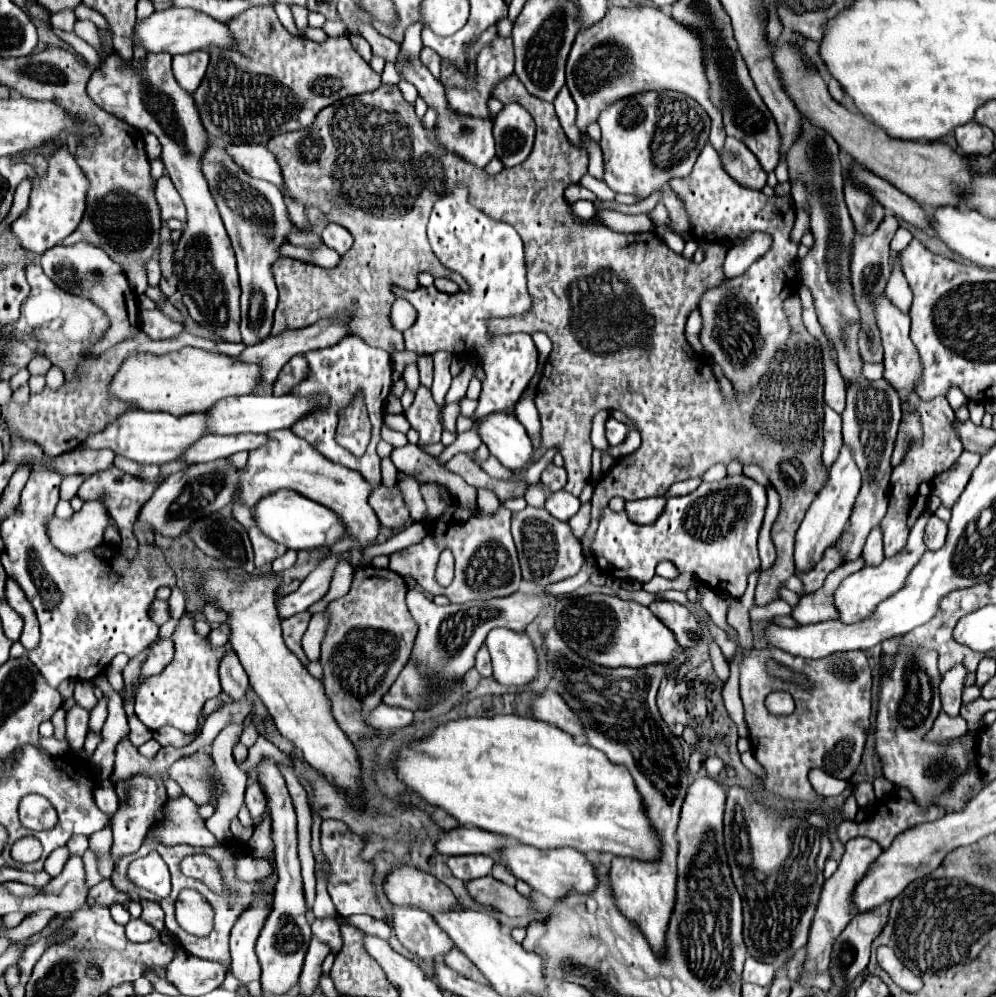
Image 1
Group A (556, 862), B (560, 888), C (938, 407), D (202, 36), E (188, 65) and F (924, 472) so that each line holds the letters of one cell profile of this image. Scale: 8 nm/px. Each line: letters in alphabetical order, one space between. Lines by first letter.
A B
C F
D
E

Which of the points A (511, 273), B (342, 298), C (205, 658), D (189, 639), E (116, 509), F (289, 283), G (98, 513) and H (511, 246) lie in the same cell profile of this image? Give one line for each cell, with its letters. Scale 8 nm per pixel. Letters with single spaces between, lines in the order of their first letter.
A H
B F
C D
E
G

